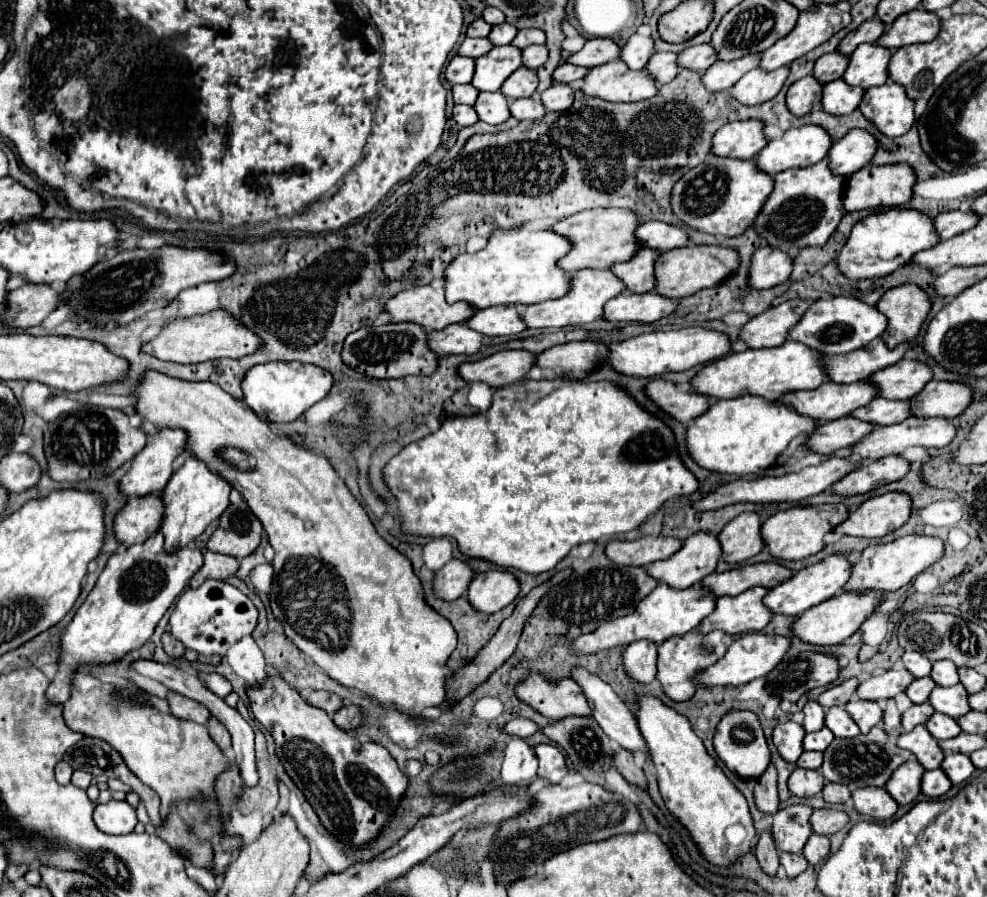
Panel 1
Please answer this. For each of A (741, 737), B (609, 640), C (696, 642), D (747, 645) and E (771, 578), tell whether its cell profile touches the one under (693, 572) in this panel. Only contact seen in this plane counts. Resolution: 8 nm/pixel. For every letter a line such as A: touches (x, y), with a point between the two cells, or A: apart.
A: apart
B: touches (678, 588)
C: apart
D: apart
E: touches (708, 575)

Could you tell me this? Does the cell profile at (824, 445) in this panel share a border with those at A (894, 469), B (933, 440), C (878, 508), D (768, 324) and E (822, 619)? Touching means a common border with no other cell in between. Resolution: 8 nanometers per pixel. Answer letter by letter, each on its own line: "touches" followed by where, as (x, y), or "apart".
A: apart
B: touches (863, 437)
C: apart
D: apart
E: apart

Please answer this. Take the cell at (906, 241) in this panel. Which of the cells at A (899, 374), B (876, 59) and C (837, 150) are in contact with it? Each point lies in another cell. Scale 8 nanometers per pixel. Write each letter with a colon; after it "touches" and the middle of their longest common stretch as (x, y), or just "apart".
A: apart
B: apart
C: apart

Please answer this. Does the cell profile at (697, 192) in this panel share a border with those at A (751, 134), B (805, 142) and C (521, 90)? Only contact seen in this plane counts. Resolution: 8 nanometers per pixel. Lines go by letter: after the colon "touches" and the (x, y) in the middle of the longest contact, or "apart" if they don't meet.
A: touches (731, 157)
B: touches (760, 170)
C: apart

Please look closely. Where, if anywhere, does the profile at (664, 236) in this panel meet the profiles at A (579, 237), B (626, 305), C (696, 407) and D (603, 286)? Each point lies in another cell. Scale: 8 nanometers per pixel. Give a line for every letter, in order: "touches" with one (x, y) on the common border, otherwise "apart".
A: touches (635, 235)
B: apart
C: apart
D: apart

